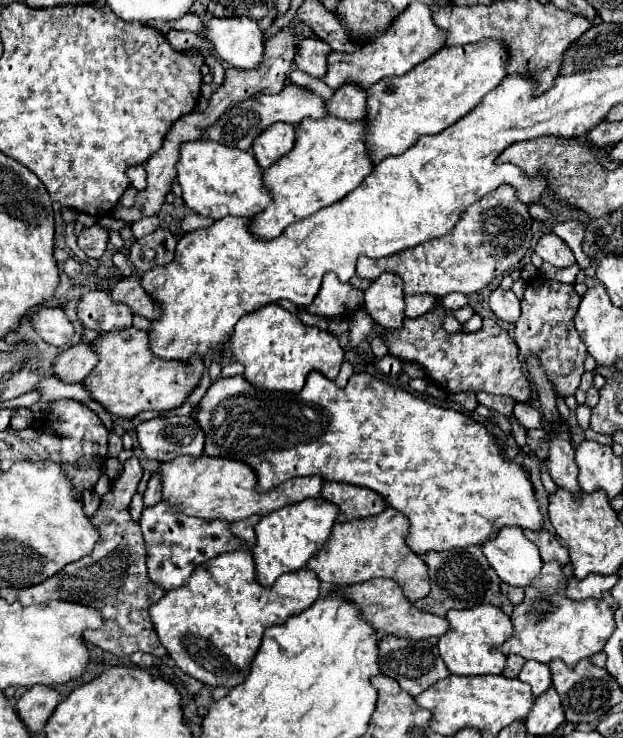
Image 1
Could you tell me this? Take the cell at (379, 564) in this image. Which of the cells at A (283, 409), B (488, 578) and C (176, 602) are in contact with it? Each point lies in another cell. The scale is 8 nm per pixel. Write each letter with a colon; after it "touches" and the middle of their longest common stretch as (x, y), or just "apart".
A: touches (407, 530)
B: touches (428, 579)
C: touches (315, 575)

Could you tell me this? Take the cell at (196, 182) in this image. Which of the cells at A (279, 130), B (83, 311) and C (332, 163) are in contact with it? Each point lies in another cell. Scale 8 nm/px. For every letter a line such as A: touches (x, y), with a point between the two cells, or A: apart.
A: touches (256, 161)
B: apart
C: touches (269, 196)

